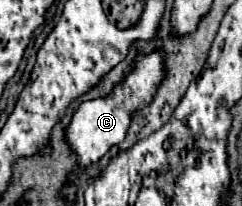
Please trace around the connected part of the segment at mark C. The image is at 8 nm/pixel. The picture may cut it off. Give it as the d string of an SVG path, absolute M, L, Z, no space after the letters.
M155 51L151 55L137 57L135 71L129 73L125 77L125 81L121 85L117 85L109 97L95 99L95 101L85 101L85 103L79 105L77 113L73 115L71 125L67 127L67 141L69 141L71 149L79 155L81 165L97 163L109 151L111 145L121 143L125 139L129 123L131 123L131 113L151 103L151 99L157 91L157 85L161 83L163 77L165 77L163 53Z

